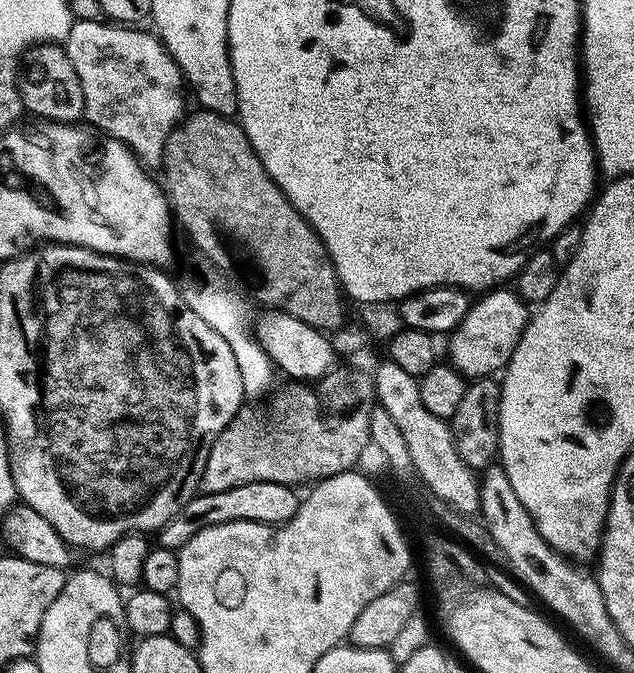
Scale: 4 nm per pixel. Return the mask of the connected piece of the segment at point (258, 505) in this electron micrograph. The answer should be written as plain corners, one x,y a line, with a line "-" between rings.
246,482
246,486
232,484
228,490
221,492
206,492
192,497
185,508
169,520
158,533
158,544
161,548
179,550
198,530
229,524
235,520
249,520
259,524
279,526
285,524
300,508
301,497
296,496
297,489
291,484
278,482

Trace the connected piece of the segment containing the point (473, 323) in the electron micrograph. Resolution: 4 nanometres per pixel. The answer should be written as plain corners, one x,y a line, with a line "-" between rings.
492,290
481,295
480,300
471,305
466,317
468,340
460,340
452,348
454,367
469,381
492,378
503,373
512,360
514,350
522,338
524,328
530,319
530,308
515,291

